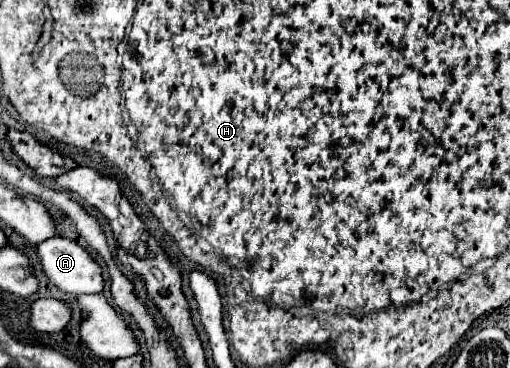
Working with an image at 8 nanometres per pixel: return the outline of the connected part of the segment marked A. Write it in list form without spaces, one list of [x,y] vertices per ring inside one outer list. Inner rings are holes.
[[[51,237],[49,241],[37,243],[37,255],[43,267],[43,273],[47,279],[59,287],[65,293],[73,295],[83,295],[83,293],[101,293],[103,289],[103,277],[101,277],[101,267],[91,259],[91,255],[77,245],[75,241],[69,241],[65,237]]]

